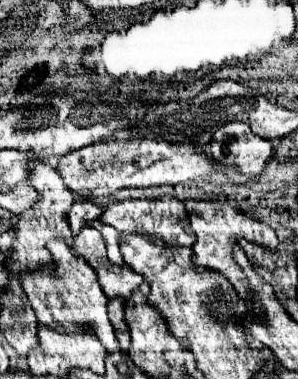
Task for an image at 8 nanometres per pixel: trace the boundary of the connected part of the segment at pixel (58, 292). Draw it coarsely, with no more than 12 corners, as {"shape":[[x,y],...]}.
{"shape":[[50,239],[58,263],[18,273],[38,321],[74,333],[90,325],[118,349],[94,269]]}

